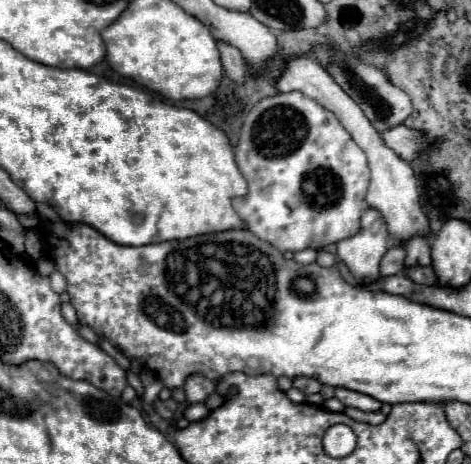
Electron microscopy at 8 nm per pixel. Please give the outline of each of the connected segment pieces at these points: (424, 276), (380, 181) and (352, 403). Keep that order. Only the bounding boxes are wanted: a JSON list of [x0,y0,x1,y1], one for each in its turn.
[[405,267,439,285],[279,57,431,247],[335,387,381,411]]

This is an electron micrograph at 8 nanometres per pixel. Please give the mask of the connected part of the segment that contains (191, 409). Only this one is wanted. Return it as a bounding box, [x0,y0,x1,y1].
[185,403,209,421]

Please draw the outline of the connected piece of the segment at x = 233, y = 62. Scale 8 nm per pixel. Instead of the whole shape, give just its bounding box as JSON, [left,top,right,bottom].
[217,41,245,79]

